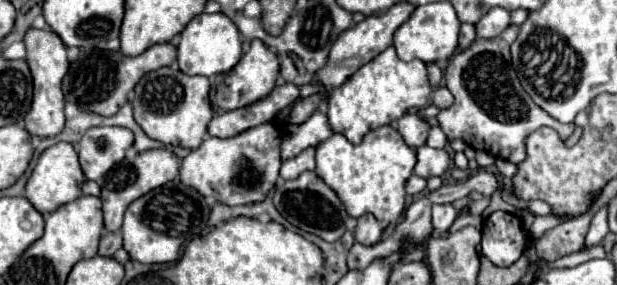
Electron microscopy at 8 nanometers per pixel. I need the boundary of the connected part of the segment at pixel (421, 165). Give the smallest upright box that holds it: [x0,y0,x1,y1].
[414,146,450,178]

